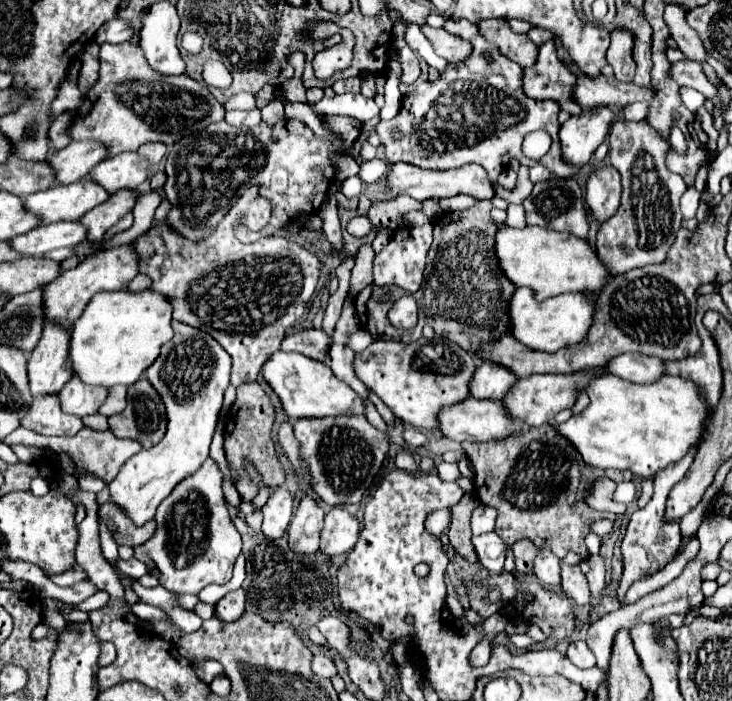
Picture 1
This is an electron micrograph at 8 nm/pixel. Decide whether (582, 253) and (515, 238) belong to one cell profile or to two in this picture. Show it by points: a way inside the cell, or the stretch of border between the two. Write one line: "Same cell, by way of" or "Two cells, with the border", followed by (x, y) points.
Same cell, by way of (546, 259)

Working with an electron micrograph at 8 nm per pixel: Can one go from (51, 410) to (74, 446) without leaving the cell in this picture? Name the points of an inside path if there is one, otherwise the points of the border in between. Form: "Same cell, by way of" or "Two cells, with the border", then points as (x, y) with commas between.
Two cells, with the border (20, 426), (30, 429), (39, 435), (59, 437), (75, 436), (84, 427)

